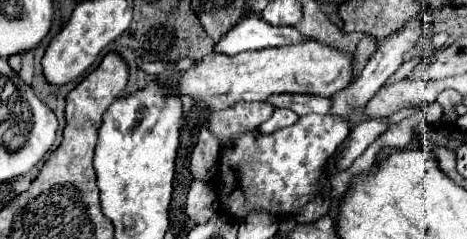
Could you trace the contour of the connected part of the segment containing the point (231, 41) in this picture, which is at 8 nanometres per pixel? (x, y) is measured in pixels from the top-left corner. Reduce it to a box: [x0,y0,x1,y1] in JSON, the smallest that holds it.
[215,17,307,55]

